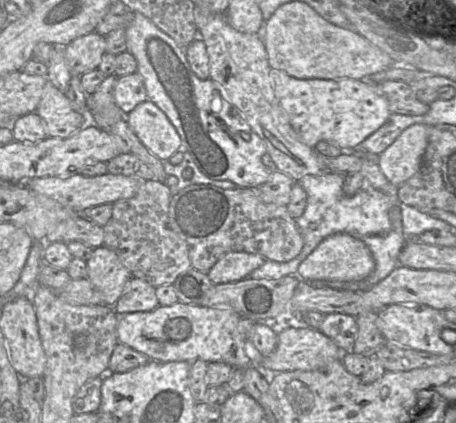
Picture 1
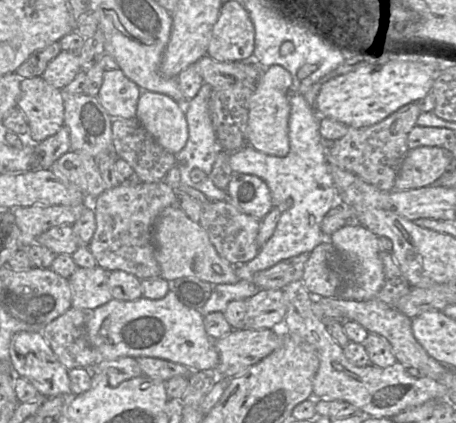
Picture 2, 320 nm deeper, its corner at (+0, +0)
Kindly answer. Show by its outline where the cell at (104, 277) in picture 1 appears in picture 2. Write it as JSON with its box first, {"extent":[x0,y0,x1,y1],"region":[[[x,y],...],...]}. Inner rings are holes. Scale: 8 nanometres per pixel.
{"extent":[68,266,113,312],"region":[[[100,266],[77,267],[68,278],[72,292],[72,307],[91,312],[113,299],[107,284],[108,272]]]}

